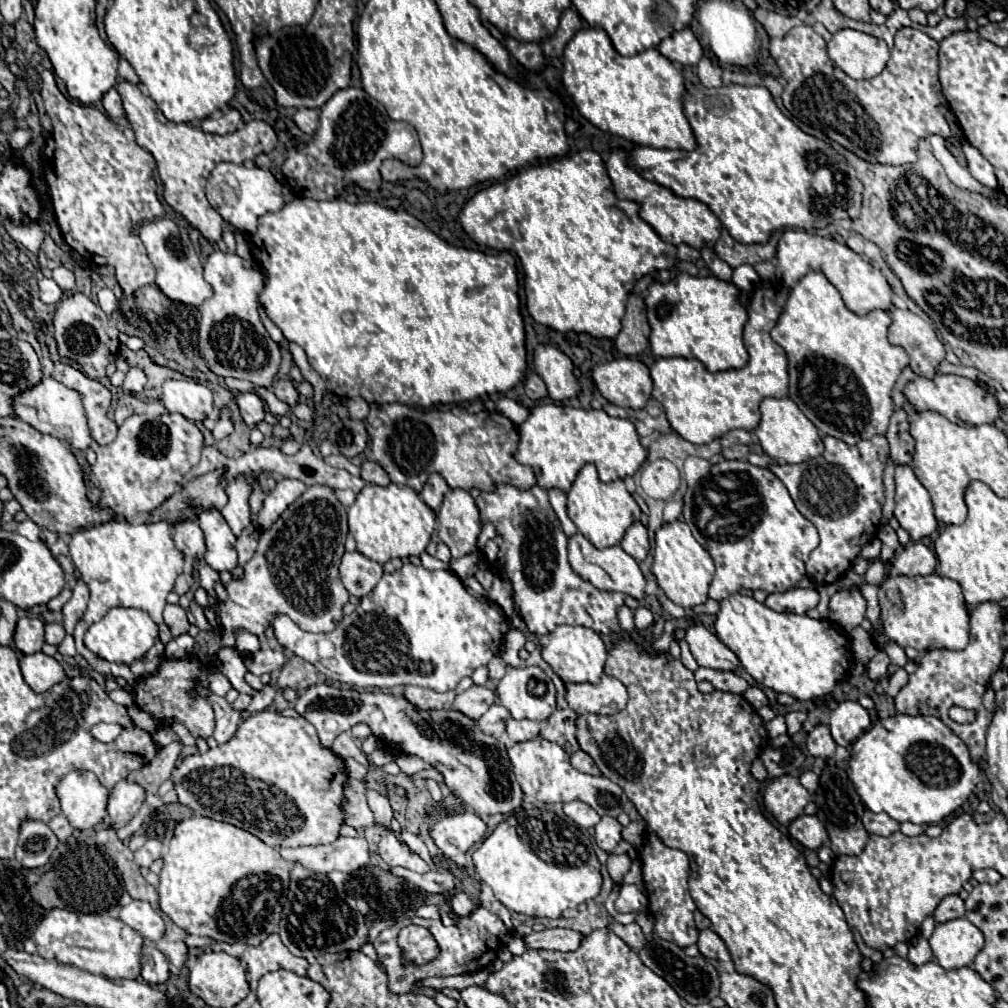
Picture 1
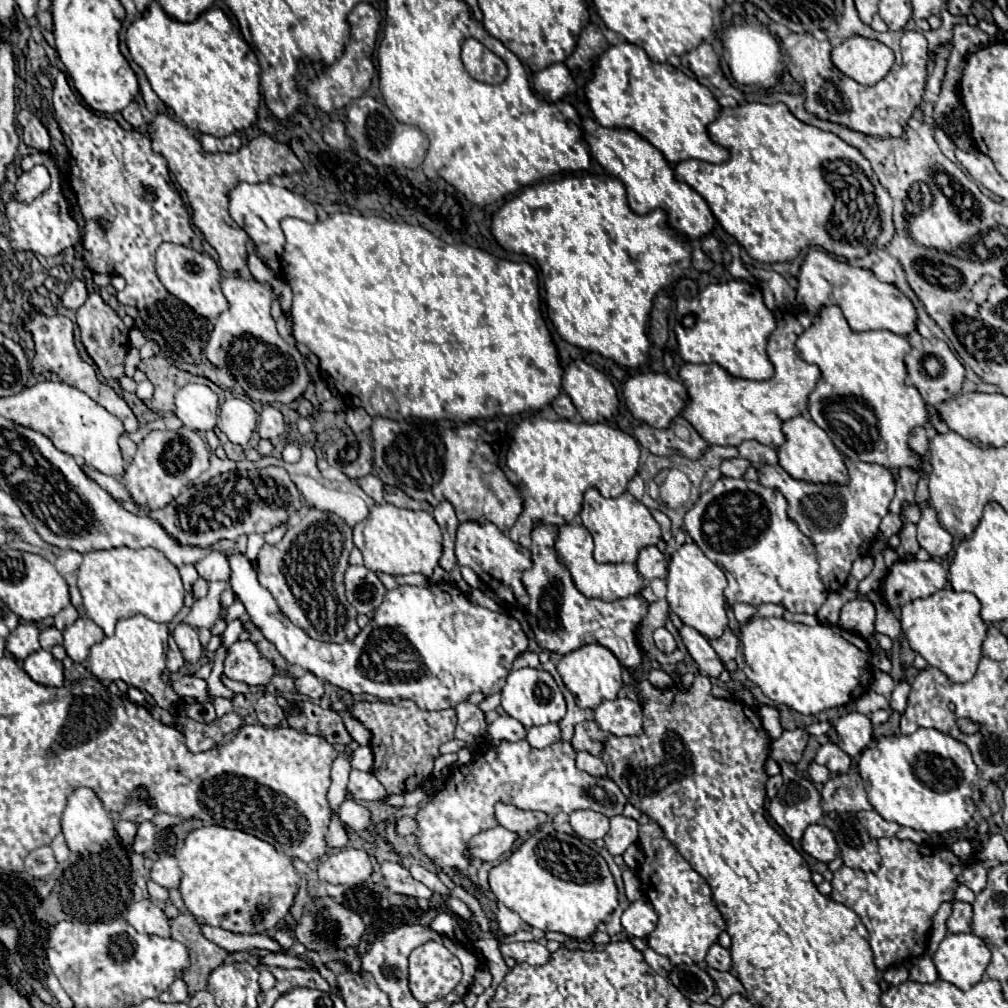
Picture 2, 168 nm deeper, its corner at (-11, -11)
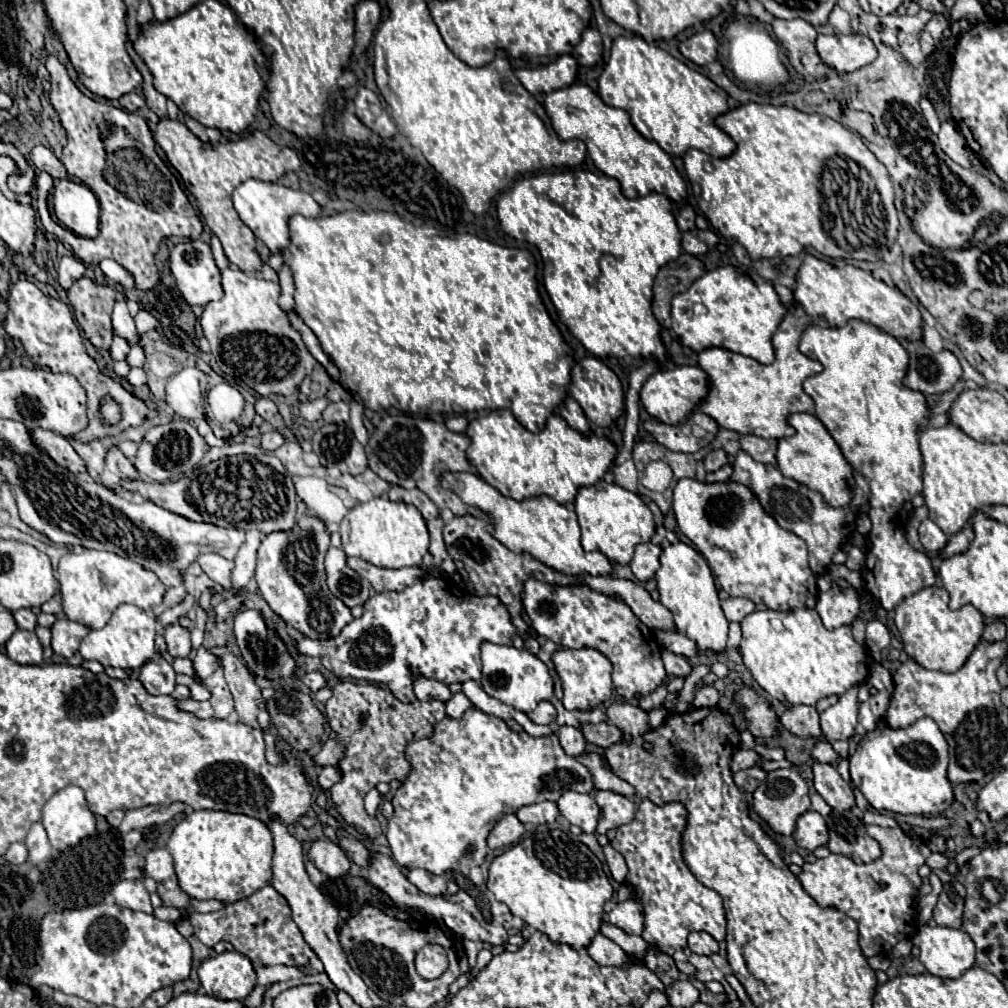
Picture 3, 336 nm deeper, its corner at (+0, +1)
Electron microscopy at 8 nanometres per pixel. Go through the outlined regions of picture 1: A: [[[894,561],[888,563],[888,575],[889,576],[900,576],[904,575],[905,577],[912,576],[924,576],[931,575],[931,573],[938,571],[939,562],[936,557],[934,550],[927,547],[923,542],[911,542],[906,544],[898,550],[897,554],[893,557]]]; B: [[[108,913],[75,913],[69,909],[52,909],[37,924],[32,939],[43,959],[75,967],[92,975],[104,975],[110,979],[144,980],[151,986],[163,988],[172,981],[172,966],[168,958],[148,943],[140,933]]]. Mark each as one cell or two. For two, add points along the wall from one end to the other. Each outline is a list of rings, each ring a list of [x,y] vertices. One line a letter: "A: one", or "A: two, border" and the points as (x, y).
A: one
B: two, border (147, 942), (142, 947), (140, 978)

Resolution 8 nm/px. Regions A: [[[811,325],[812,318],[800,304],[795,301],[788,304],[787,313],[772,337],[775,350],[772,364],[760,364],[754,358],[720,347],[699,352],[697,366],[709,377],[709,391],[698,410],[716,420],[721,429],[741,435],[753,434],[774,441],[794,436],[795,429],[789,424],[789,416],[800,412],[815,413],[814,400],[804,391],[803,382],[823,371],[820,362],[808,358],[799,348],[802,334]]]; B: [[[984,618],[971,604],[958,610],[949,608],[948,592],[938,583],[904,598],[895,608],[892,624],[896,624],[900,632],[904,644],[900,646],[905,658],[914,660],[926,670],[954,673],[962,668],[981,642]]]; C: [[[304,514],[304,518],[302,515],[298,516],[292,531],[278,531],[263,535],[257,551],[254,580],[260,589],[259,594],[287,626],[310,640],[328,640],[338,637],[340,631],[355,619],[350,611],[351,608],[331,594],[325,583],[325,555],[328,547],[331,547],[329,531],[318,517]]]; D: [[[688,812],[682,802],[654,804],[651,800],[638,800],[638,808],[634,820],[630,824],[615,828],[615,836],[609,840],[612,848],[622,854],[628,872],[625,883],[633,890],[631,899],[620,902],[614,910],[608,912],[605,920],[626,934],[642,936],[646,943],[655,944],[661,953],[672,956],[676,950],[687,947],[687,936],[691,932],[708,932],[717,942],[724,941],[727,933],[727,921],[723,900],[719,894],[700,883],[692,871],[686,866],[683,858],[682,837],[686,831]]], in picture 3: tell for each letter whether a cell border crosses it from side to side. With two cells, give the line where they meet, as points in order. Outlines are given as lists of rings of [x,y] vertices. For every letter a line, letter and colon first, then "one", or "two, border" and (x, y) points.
A: one
B: one
C: one
D: two, border (632, 899), (635, 899), (640, 904), (643, 911), (641, 935)

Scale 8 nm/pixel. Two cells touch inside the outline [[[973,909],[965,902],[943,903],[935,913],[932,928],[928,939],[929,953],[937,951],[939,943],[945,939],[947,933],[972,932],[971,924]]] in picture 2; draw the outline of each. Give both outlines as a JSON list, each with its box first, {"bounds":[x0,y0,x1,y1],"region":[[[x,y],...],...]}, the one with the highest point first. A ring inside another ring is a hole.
[{"bounds":[946,901,973,933],"region":[[[954,901],[952,903],[952,912],[946,923],[948,933],[972,932],[972,917],[973,909],[971,904]]]},{"bounds":[928,903,952,955],"region":[[[943,903],[940,906],[937,913],[935,913],[932,928],[930,928],[930,935],[928,939],[929,944],[929,953],[928,955],[932,955],[937,951],[939,943],[945,939],[945,935],[948,933],[947,931],[947,919],[952,912],[952,903]]]}]

